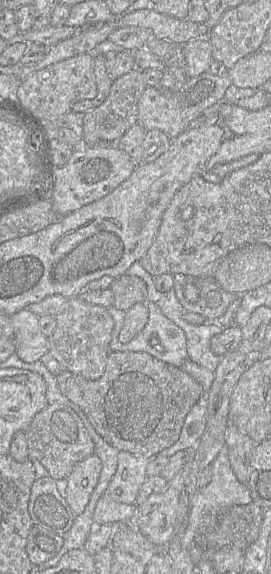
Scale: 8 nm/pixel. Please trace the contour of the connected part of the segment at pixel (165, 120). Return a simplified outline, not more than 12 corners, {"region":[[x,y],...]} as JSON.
{"region":[[204,72],[163,95],[148,86],[137,123],[174,139],[224,101],[228,74]]}

